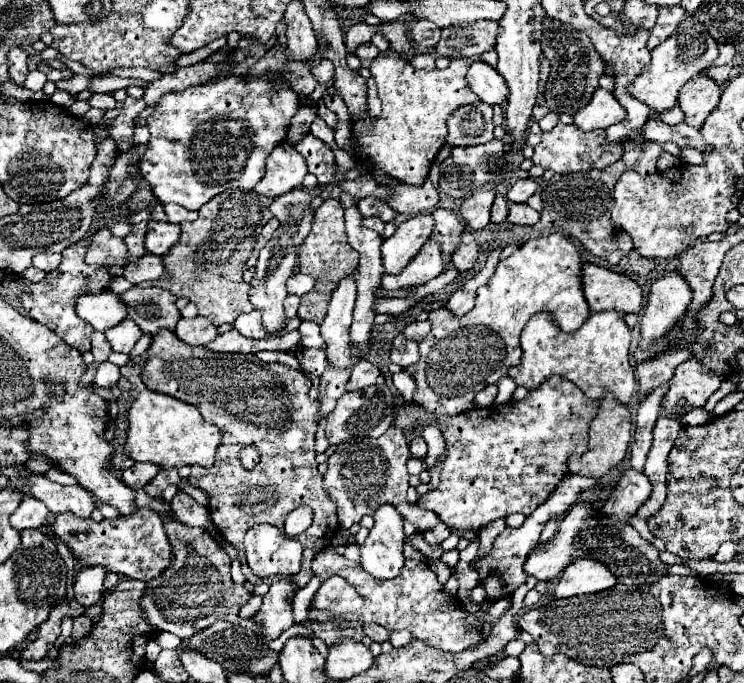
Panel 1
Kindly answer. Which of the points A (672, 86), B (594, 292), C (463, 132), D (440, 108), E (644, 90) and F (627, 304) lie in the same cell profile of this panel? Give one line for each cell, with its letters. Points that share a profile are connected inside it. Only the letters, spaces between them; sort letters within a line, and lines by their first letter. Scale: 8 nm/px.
A E
B F
C
D

